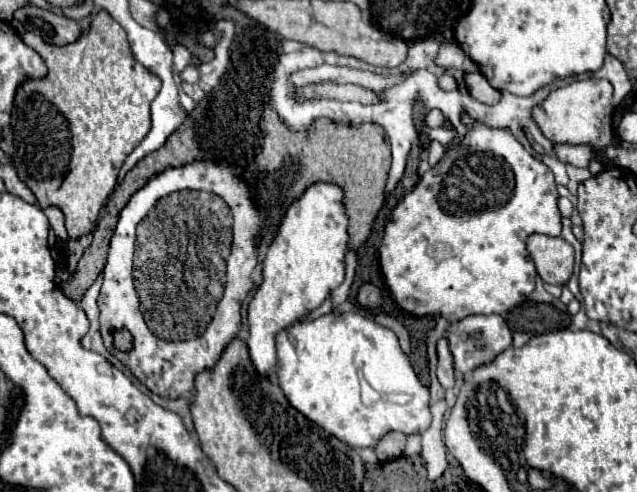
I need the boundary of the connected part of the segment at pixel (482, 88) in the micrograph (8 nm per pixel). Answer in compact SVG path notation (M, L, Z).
M479 72L463 76L463 84L467 86L469 96L479 100L479 102L483 102L483 104L497 104L501 100L501 92L495 90L487 82L487 78L483 78L483 74L479 74Z

